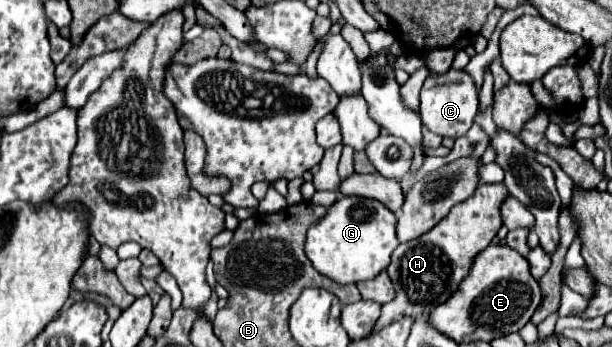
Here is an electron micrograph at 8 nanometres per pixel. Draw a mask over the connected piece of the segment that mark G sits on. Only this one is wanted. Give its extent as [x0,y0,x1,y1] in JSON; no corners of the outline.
[306,197,398,285]

